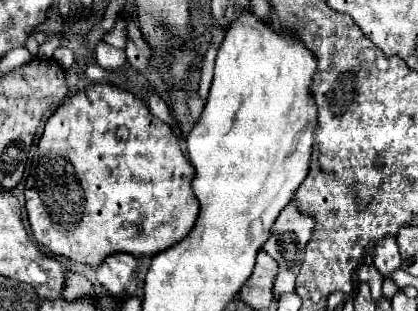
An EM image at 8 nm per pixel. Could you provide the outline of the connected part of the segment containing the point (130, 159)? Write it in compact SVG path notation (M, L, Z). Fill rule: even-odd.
M92 84L92 86L76 92L66 104L62 104L62 108L58 108L58 112L54 112L54 116L50 116L50 120L44 126L44 134L40 138L34 162L36 164L30 168L30 176L26 178L26 210L28 210L32 234L34 234L36 242L42 248L46 248L50 254L66 258L70 262L88 264L88 266L96 268L98 264L102 264L102 260L106 256L110 256L114 252L128 252L136 258L154 256L154 254L170 248L172 244L180 242L192 230L192 226L196 222L198 200L192 192L194 168L192 168L190 160L184 156L184 152L180 150L180 142L178 142L174 130L166 122L152 116L148 106L140 98L136 98L128 90L122 90L114 84Z

